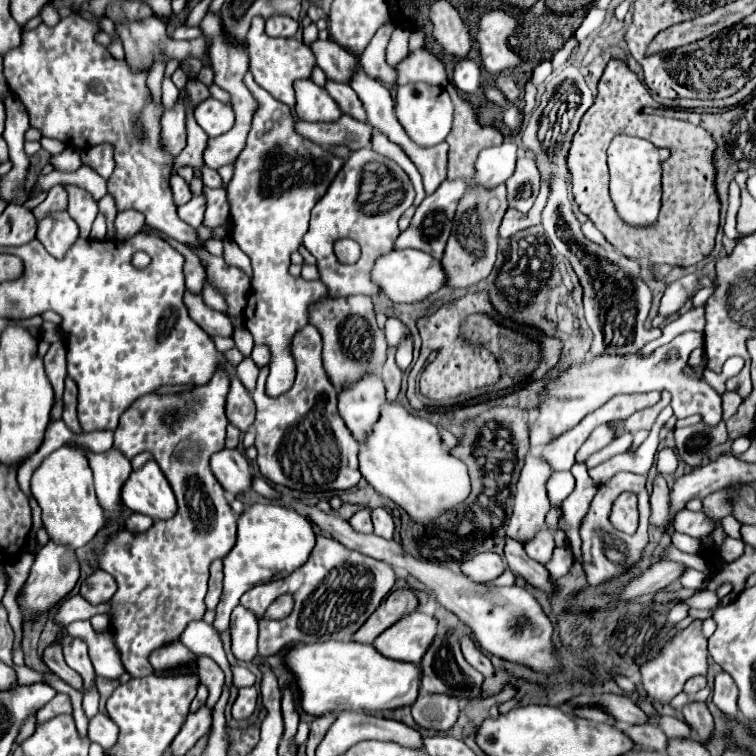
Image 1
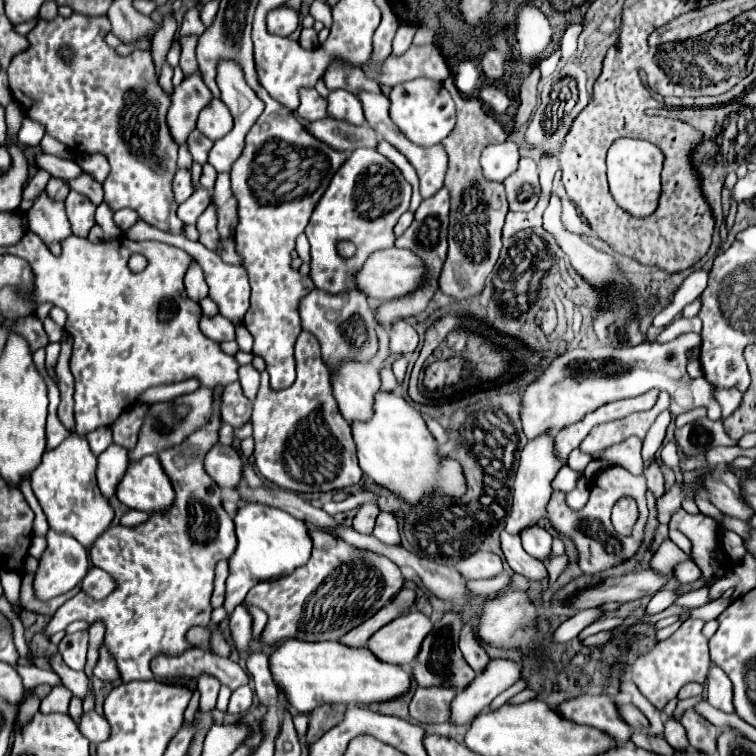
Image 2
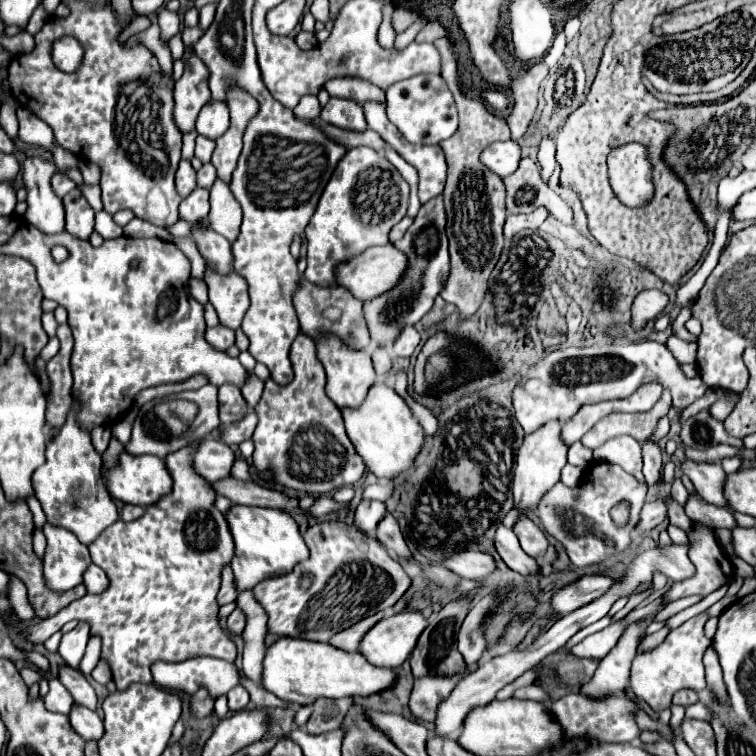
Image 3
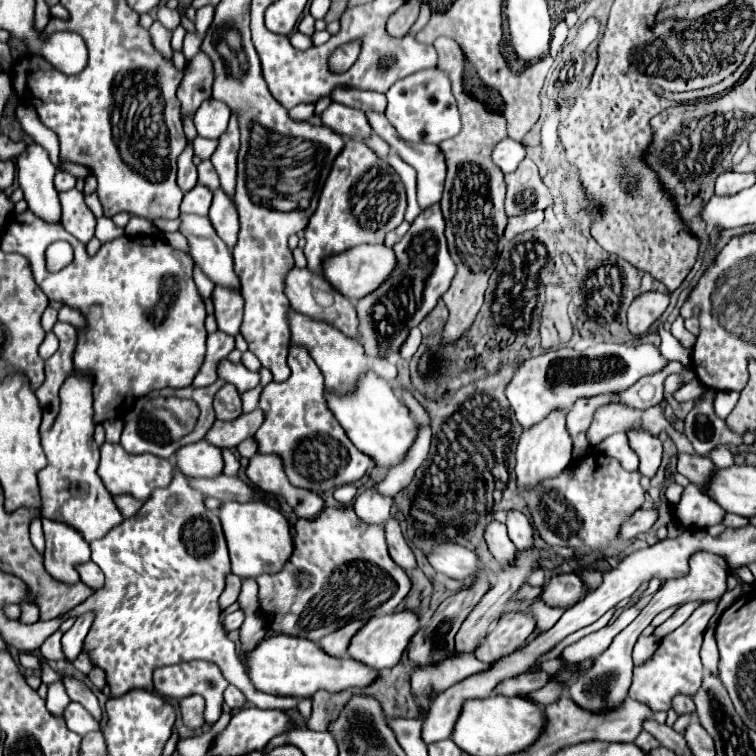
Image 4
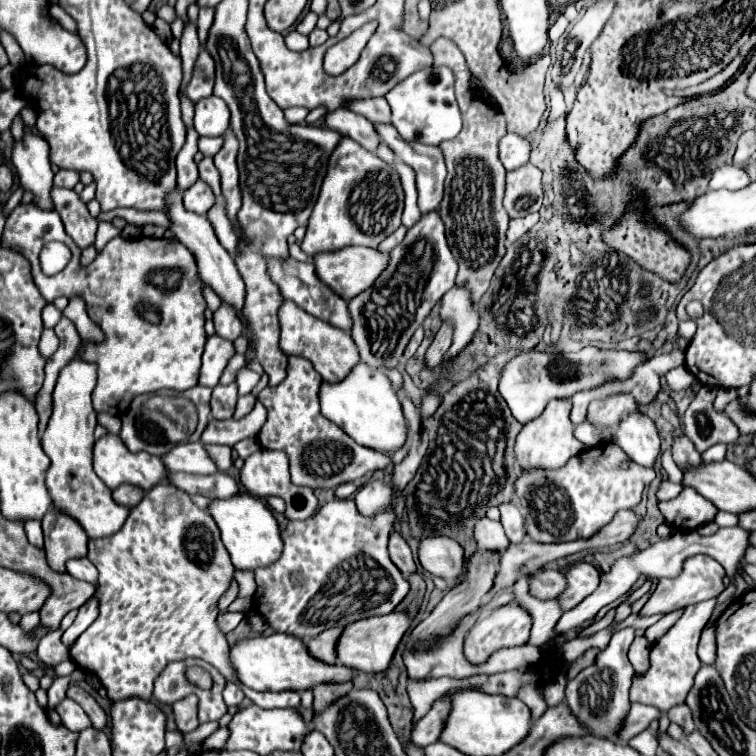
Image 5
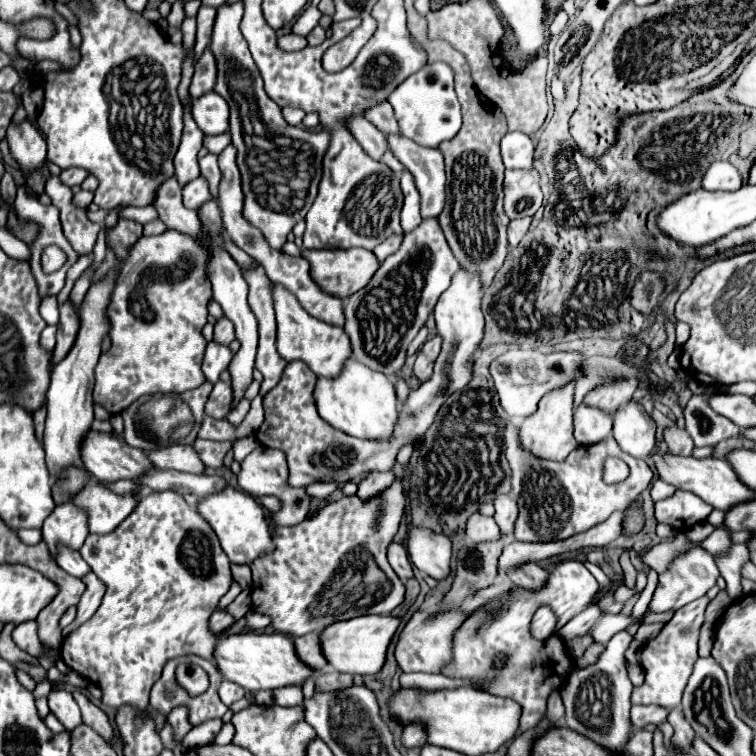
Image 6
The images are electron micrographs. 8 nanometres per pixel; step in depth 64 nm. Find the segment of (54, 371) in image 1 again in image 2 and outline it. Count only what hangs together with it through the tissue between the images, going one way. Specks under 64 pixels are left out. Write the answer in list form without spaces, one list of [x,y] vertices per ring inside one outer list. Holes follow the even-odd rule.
[[[50,342],[46,346],[46,368],[52,378],[54,378],[54,364],[58,360],[58,354],[60,354],[60,342]]]

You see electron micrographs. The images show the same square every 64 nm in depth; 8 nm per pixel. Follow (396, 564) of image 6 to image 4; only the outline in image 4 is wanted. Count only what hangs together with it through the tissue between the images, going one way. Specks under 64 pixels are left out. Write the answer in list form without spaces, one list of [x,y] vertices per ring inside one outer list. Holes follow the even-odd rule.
[[[390,520],[386,524],[386,540],[388,540],[388,552],[390,552],[392,560],[404,570],[414,570],[416,568],[414,554],[412,554],[410,546],[406,544],[396,520]]]

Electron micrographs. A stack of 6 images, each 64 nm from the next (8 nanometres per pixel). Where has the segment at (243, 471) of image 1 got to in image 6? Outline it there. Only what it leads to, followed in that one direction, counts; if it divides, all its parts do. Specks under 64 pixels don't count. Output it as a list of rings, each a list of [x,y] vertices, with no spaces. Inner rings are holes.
[[[172,444],[160,450],[146,452],[148,460],[158,470],[178,470],[178,472],[190,472],[190,474],[202,474],[204,464],[194,452],[192,446],[184,444]]]

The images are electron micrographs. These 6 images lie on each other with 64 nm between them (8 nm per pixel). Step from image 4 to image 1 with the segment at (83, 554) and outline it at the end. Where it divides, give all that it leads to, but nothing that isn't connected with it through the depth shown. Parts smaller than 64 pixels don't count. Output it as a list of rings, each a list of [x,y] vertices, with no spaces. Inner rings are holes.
[[[48,540],[48,544],[36,554],[36,562],[30,570],[26,584],[22,586],[22,594],[18,596],[18,604],[22,608],[24,618],[50,610],[50,606],[54,606],[58,600],[62,600],[66,594],[72,592],[78,578],[80,578],[80,562],[76,550],[68,544],[58,544],[54,540]]]

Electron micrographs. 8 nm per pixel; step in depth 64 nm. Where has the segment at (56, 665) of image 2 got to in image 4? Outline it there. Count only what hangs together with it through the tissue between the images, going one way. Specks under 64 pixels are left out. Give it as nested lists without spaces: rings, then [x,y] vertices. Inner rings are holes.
[[[64,676],[62,682],[64,682],[64,686],[66,686],[66,694],[70,696],[70,700],[82,704],[82,706],[100,722],[100,720],[102,720],[102,710],[100,710],[100,706],[98,706],[96,696],[94,696],[82,682],[78,682],[76,678]]]

